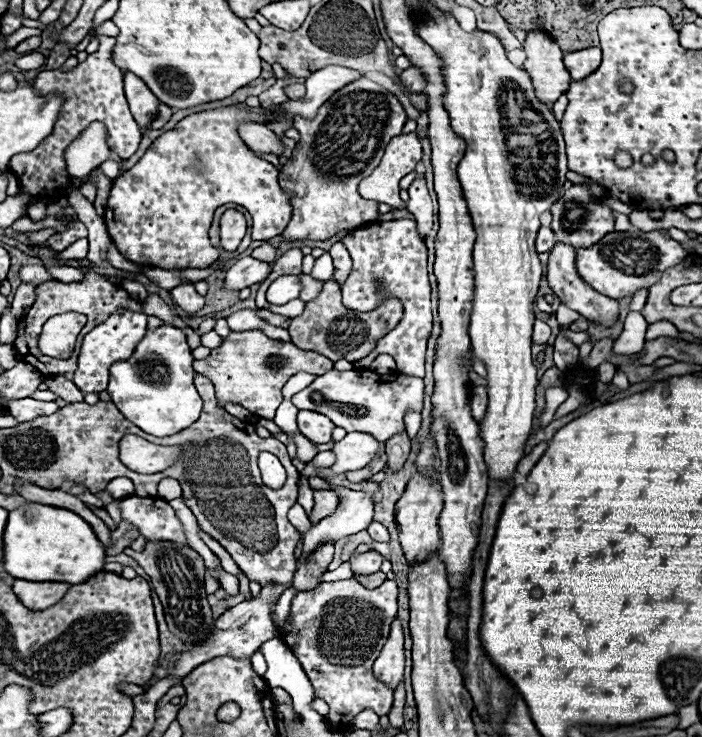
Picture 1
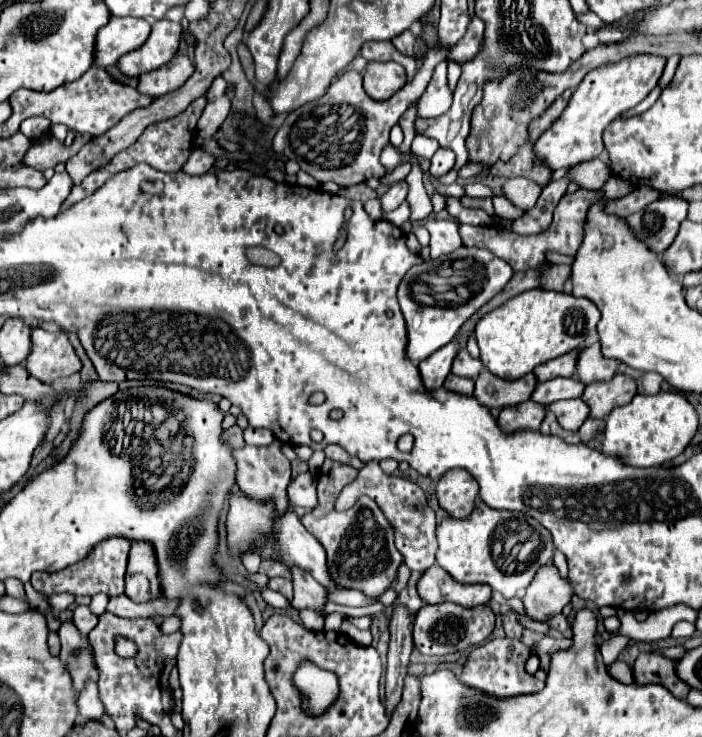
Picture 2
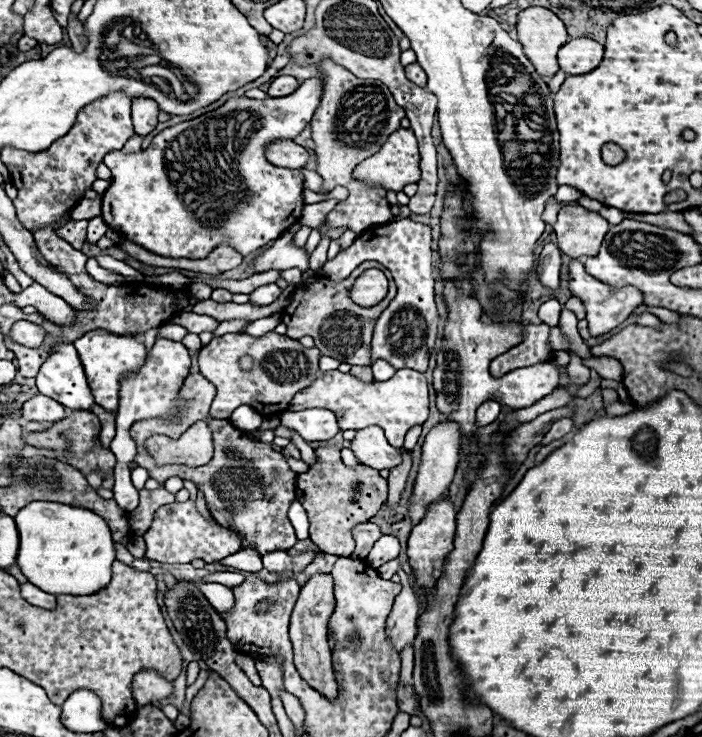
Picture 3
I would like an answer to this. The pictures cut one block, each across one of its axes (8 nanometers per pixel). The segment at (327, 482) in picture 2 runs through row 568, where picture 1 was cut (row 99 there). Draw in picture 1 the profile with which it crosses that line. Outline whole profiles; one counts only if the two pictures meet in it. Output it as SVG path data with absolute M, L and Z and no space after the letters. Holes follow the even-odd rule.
M368 78L338 90L312 120L294 116L294 128L300 132L296 156L280 170L280 186L286 192L294 192L294 210L282 240L328 240L340 230L360 228L378 220L376 202L364 200L358 184L380 164L388 142L402 134L404 122L406 112L396 96Z

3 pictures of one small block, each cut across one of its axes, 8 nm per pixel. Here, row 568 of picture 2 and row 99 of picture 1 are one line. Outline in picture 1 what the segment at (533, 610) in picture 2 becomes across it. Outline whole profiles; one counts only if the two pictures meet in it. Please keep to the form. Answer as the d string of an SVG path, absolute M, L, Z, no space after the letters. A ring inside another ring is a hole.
M532 32L524 42L526 62L524 70L528 72L536 98L544 104L554 104L562 94L568 92L570 74L562 64L562 50L548 38L548 34Z

